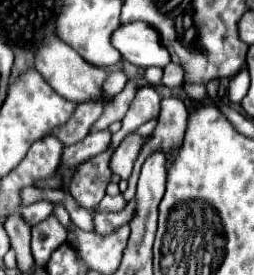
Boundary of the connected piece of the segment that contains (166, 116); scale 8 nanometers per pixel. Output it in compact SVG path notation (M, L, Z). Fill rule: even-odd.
M167 97L161 101L161 115L157 119L157 127L153 129L149 139L143 143L129 177L128 187L122 194L127 202L135 197L141 167L147 155L160 149L168 159L183 141L183 127L187 127L187 117L189 117L189 111L181 99Z

